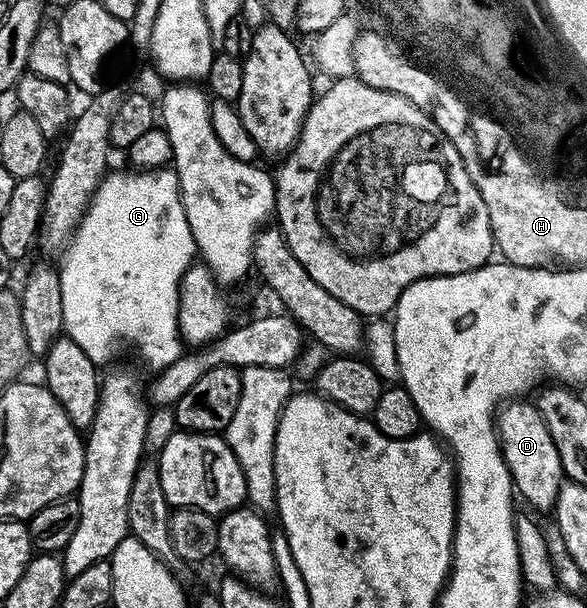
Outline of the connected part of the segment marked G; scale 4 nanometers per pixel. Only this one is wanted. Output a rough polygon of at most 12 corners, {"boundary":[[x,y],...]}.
{"boundary":[[174,167],[108,171],[58,265],[97,366],[185,351],[196,259]]}

